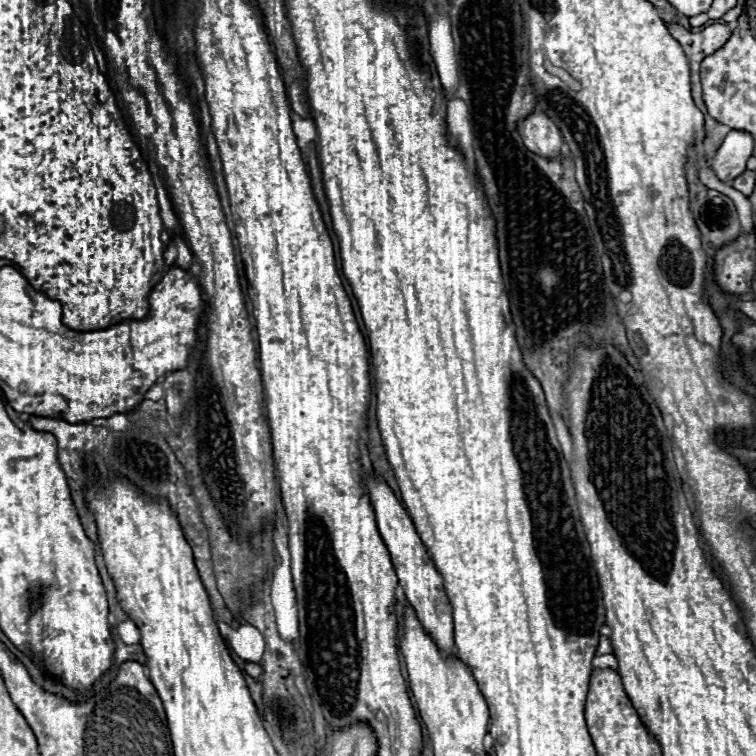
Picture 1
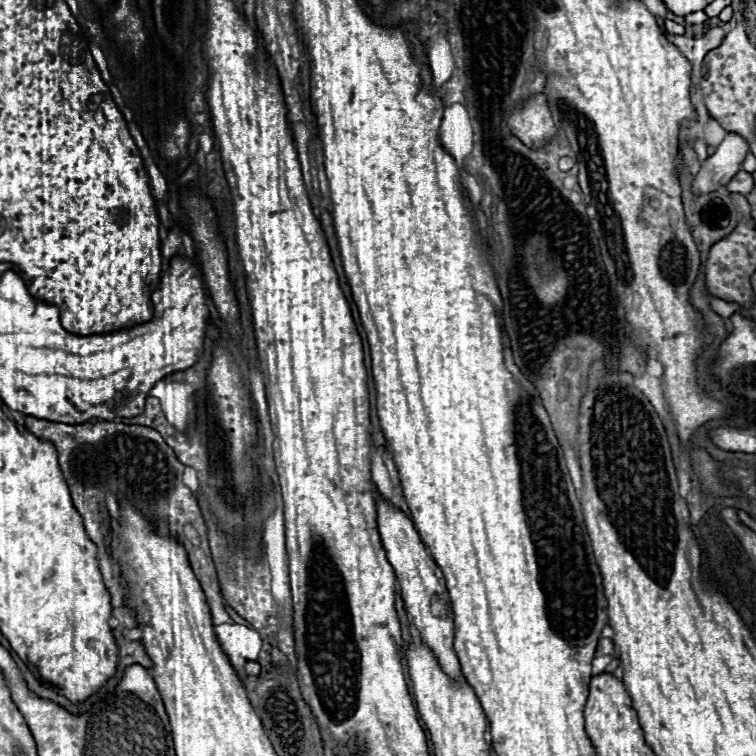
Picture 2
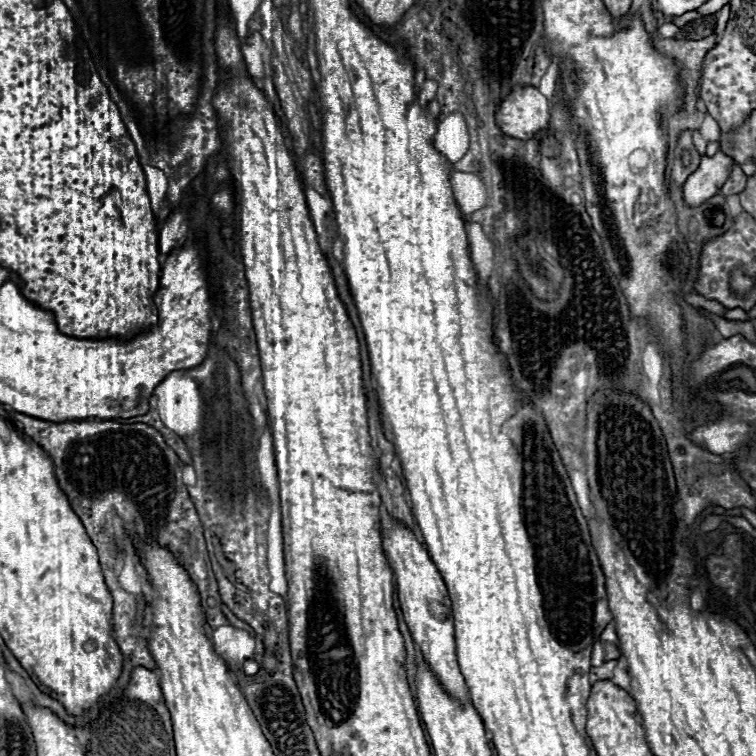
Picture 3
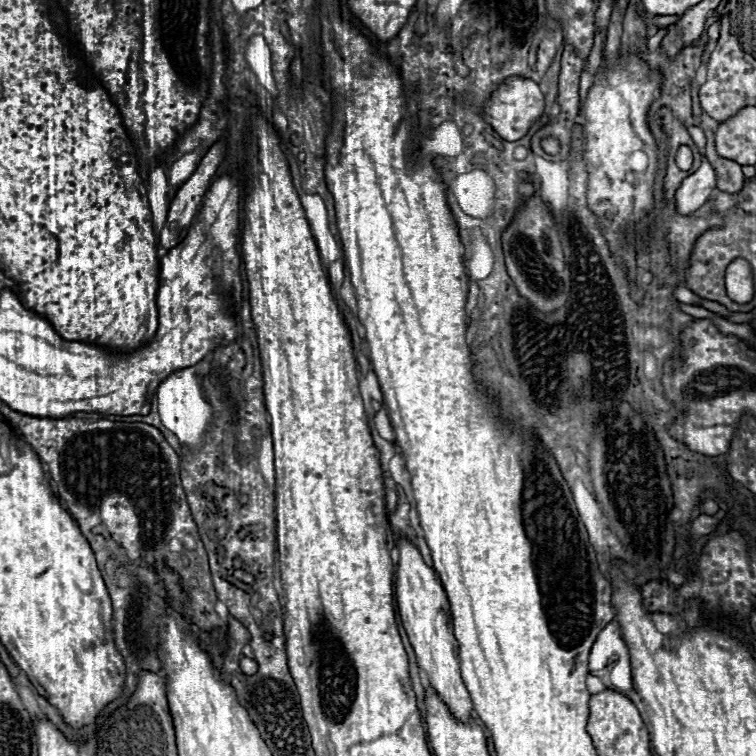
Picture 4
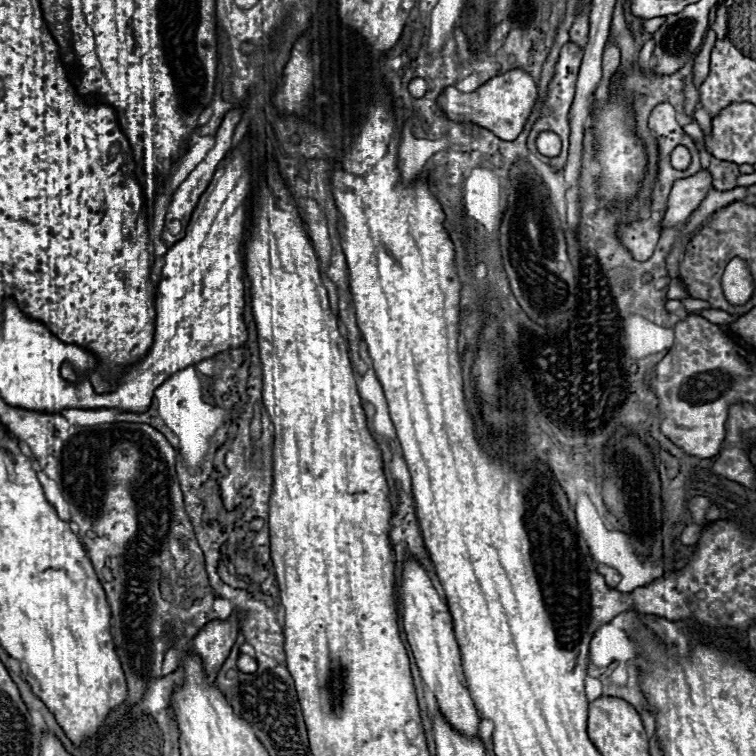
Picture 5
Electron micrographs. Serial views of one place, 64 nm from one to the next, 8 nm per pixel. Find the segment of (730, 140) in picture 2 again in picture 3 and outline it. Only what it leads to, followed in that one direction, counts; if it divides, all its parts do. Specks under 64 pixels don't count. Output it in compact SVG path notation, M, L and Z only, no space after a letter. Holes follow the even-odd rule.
M718 150L712 158L704 156L698 170L688 176L684 184L684 200L688 206L698 206L718 192L728 180L736 160L724 150Z

